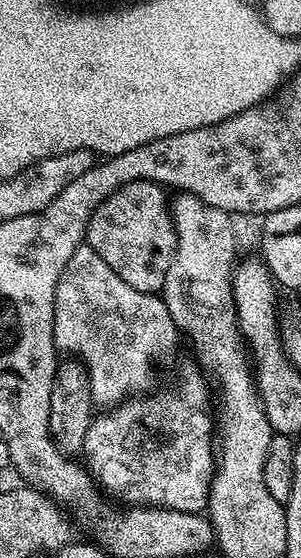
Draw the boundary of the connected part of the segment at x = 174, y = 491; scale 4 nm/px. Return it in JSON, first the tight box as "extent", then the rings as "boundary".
{"extent":[83,371,217,513],"boundary":[[[194,371],[181,377],[172,392],[150,398],[128,398],[122,404],[100,411],[92,419],[83,443],[83,452],[87,456],[85,467],[100,489],[106,490],[112,497],[120,496],[124,505],[198,513],[206,509],[217,463],[217,452],[213,447],[217,424],[213,419],[213,396],[208,381],[202,371]]]}

